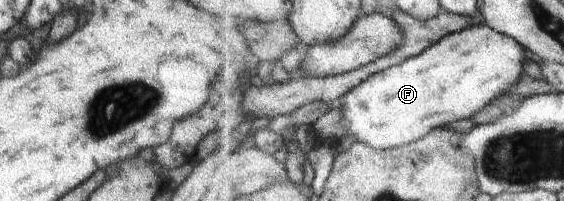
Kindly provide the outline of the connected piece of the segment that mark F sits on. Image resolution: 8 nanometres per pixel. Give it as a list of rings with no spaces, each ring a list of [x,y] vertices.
[[[487,23],[444,37],[420,56],[375,74],[344,96],[341,109],[348,135],[355,137],[356,142],[384,150],[418,142],[428,133],[455,121],[473,119],[489,104],[509,93],[526,76],[523,67],[527,61],[525,48],[514,37],[493,29]]]

